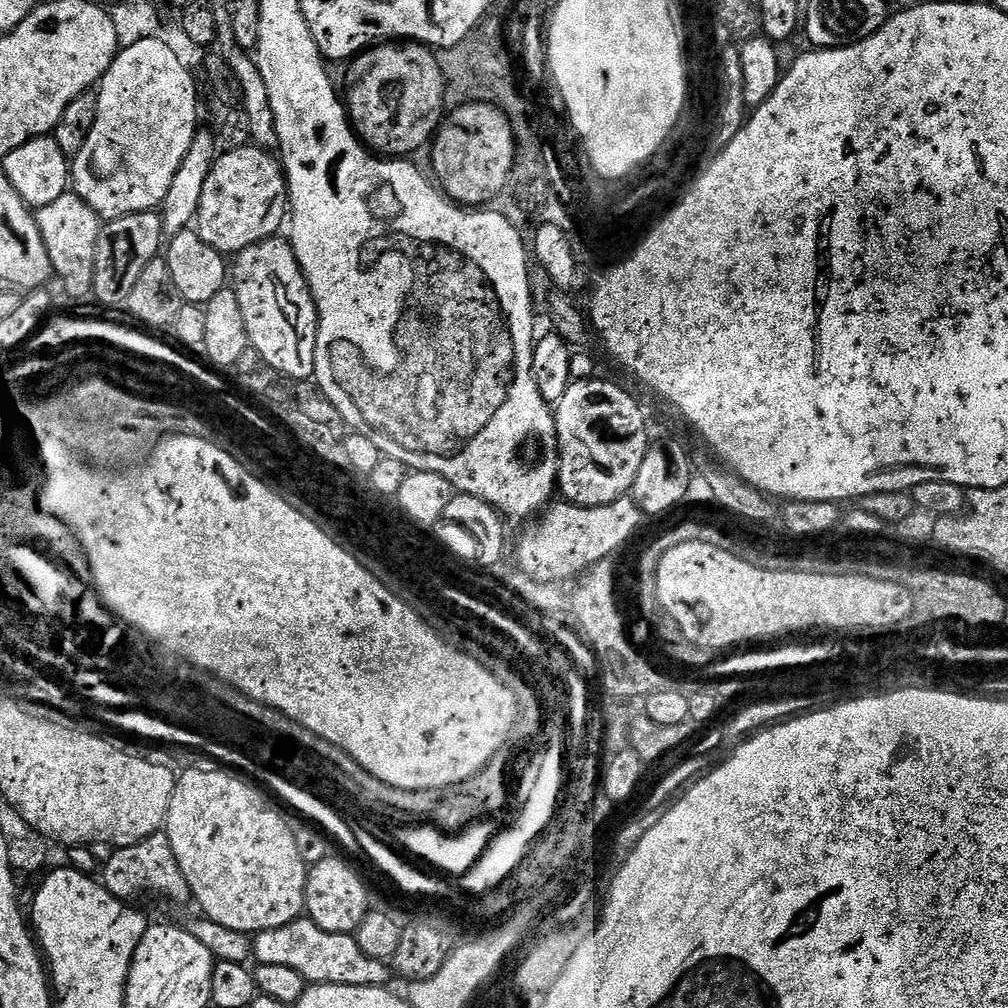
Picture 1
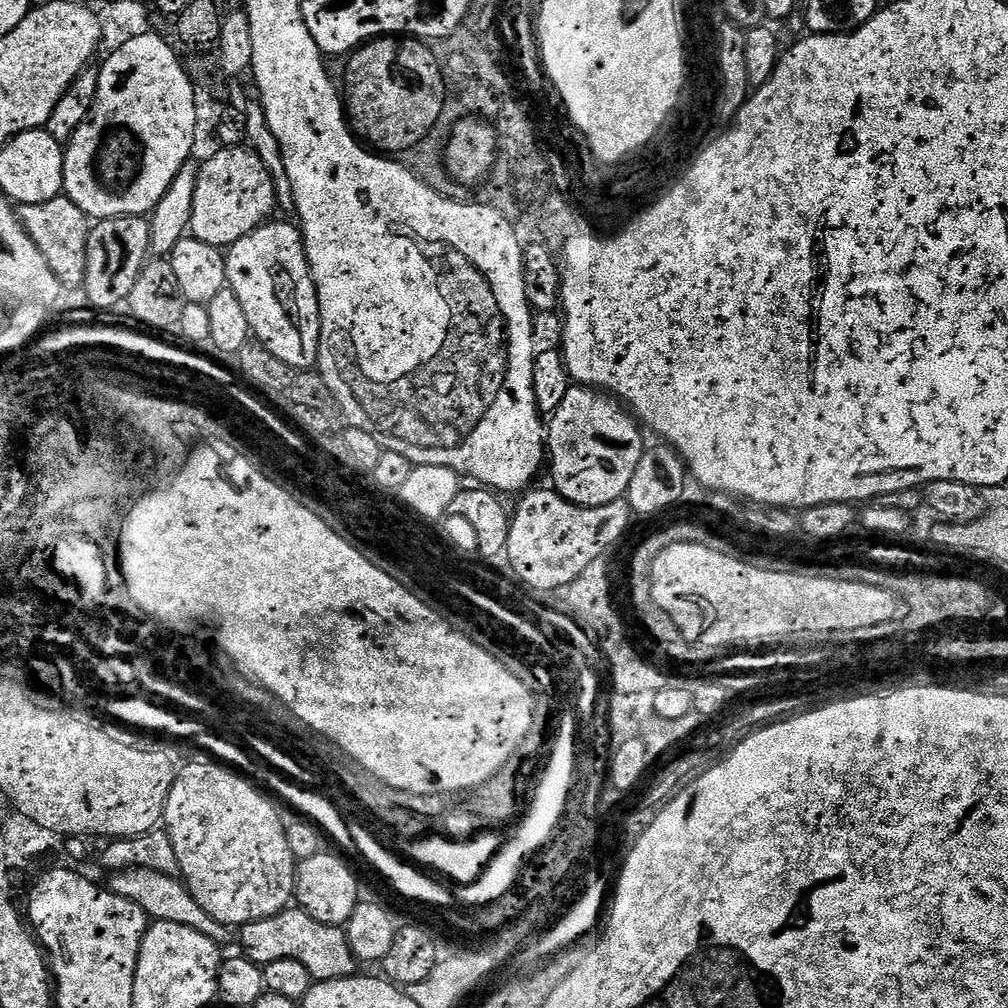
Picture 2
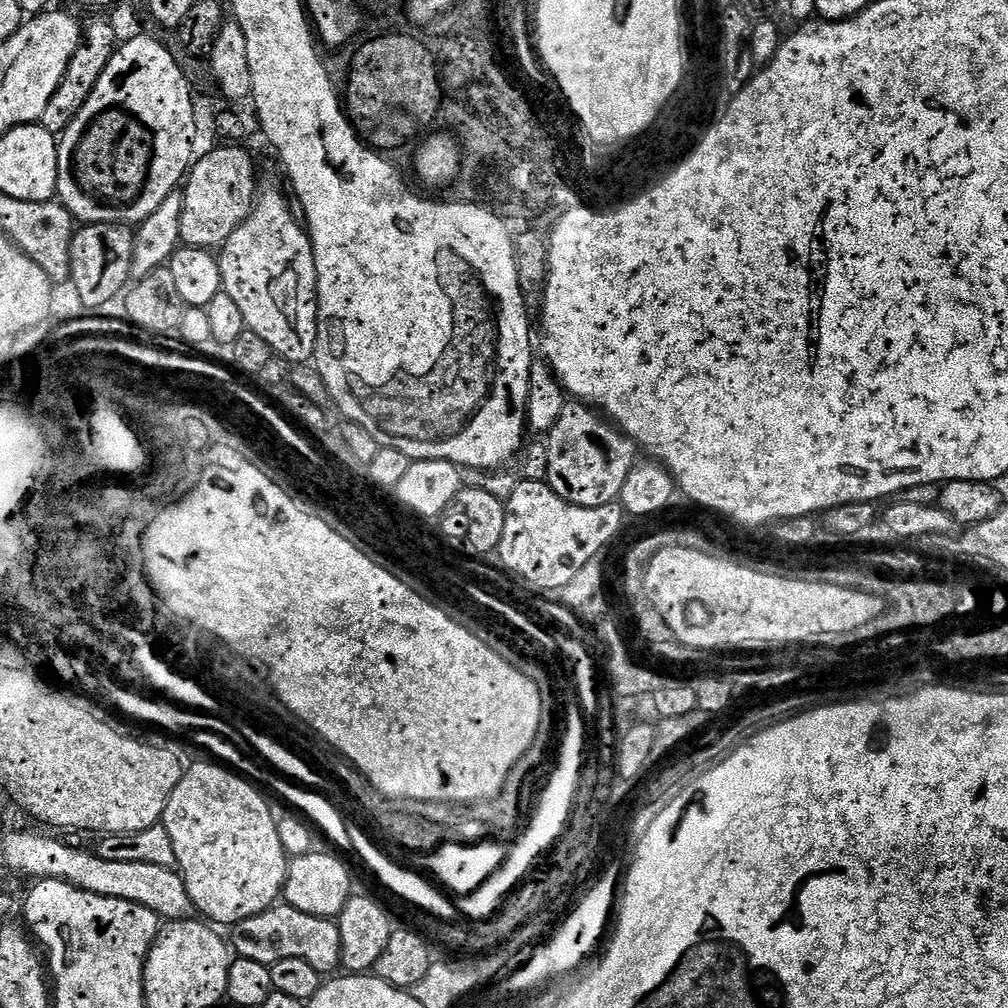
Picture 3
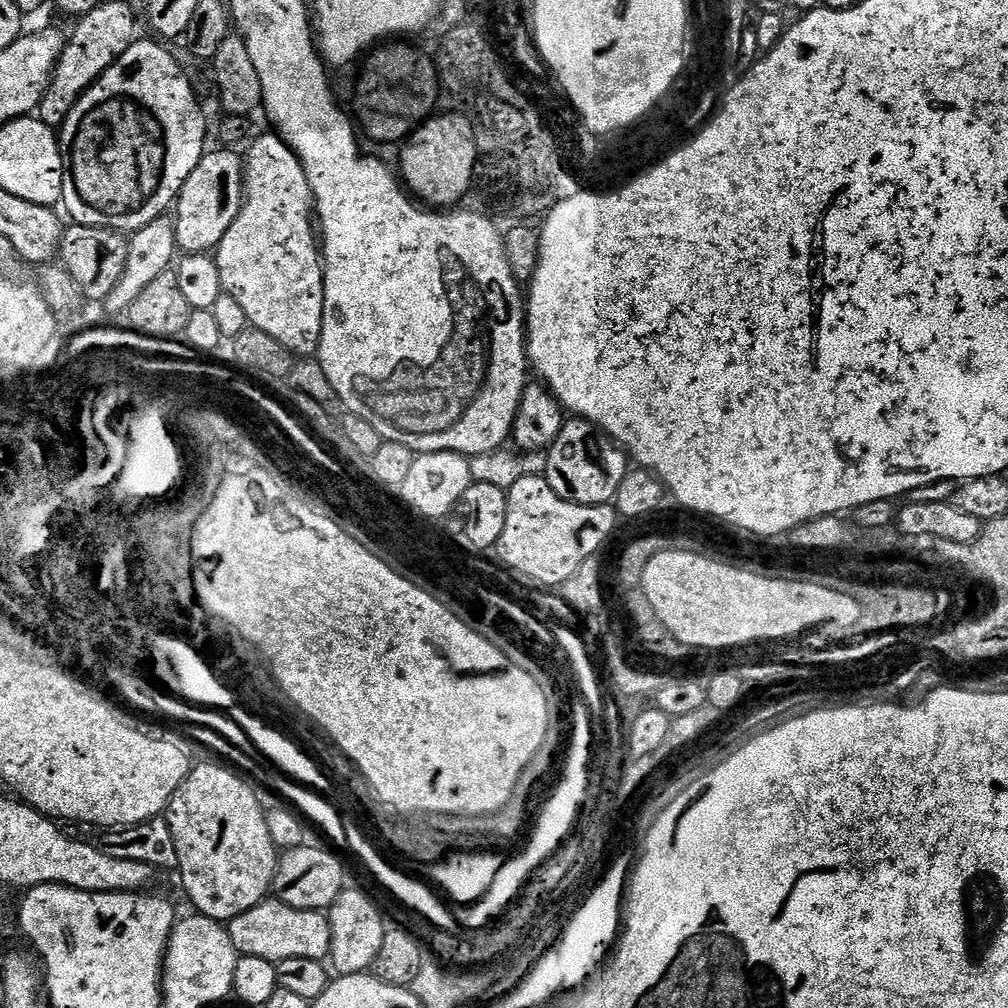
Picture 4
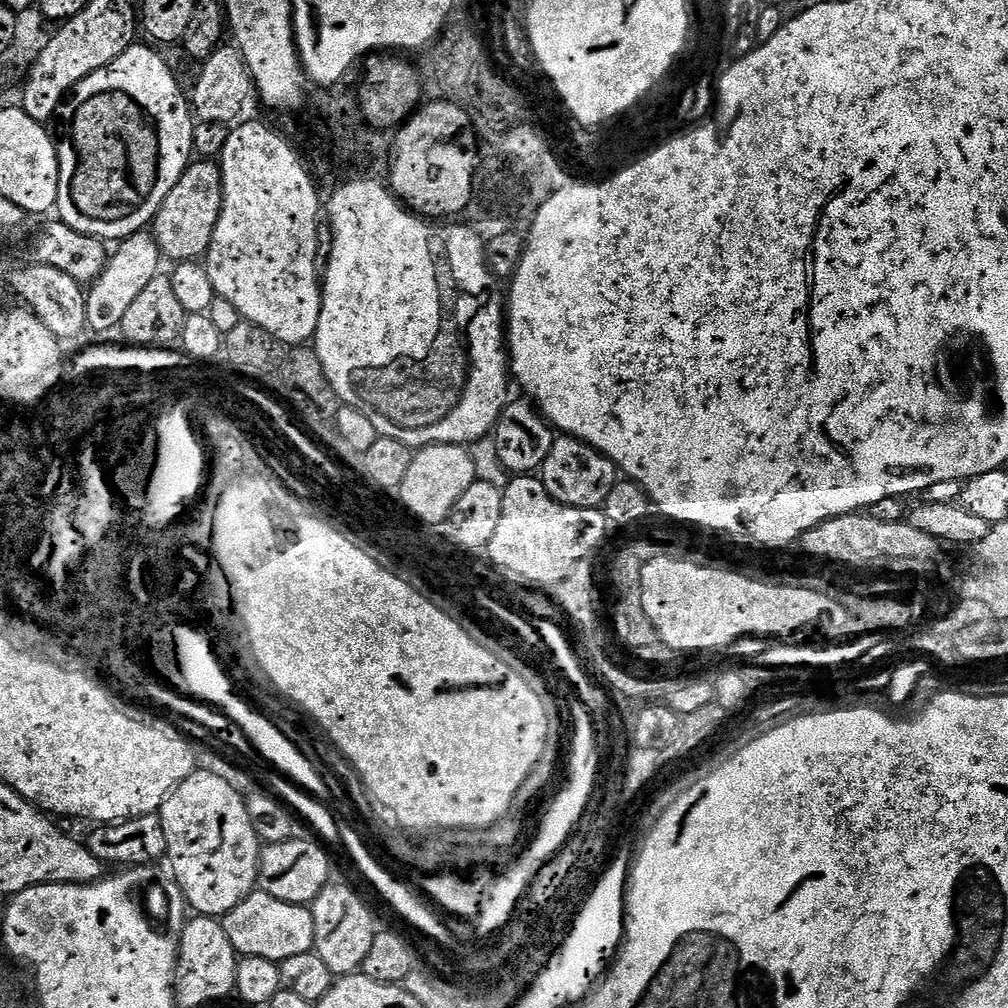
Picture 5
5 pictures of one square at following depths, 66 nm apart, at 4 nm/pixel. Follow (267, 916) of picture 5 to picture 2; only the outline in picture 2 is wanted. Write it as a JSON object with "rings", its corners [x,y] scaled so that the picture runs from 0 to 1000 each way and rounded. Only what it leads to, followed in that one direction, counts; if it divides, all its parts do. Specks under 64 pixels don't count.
{"rings":[[[287,899],[274,909],[237,918],[236,937],[237,933],[237,943],[248,954],[261,958],[268,954],[277,954],[280,950],[292,950],[292,954],[300,954],[300,958],[308,962],[311,973],[313,974],[340,972],[354,967],[355,964],[355,953],[347,942],[342,922],[315,915],[297,899]]]}

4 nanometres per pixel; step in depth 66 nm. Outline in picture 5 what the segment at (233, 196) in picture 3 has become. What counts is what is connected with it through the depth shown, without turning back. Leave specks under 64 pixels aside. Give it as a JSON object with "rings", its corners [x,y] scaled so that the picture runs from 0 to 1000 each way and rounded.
{"rings":[[[206,159],[191,161],[181,177],[165,192],[149,229],[155,235],[160,251],[171,260],[194,260],[205,255],[218,213],[222,207],[222,177],[217,162]]]}

